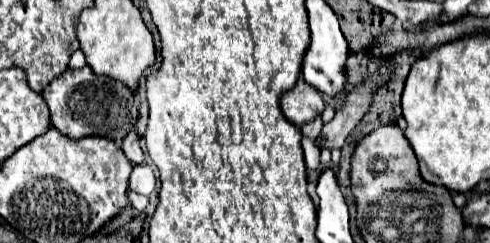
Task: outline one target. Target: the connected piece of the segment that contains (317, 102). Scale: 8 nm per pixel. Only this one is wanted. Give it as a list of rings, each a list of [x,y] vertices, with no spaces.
[[[299,78],[295,88],[281,96],[281,110],[289,122],[293,122],[295,126],[303,126],[325,110],[325,100],[319,92],[315,92],[315,88]]]

